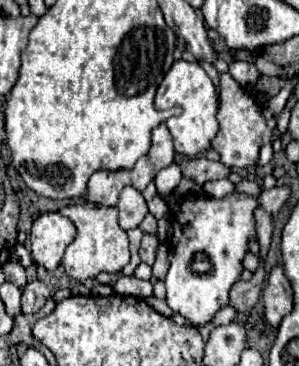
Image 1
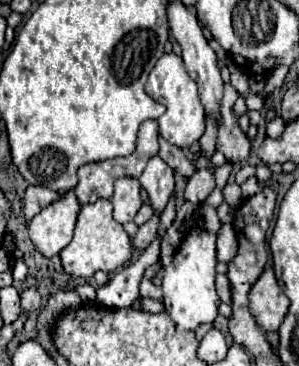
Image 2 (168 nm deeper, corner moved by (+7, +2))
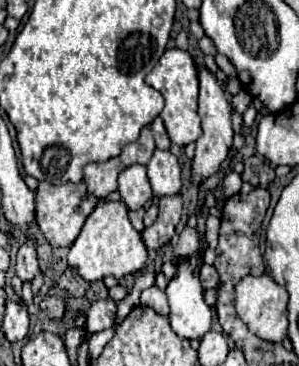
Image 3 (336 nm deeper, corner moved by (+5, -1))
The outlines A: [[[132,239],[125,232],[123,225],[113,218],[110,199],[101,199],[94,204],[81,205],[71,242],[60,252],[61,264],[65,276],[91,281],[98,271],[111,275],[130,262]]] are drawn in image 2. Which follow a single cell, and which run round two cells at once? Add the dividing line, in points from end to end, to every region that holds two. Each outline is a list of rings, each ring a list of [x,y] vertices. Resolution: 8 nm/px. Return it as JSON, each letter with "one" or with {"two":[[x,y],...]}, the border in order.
{"A":"one"}

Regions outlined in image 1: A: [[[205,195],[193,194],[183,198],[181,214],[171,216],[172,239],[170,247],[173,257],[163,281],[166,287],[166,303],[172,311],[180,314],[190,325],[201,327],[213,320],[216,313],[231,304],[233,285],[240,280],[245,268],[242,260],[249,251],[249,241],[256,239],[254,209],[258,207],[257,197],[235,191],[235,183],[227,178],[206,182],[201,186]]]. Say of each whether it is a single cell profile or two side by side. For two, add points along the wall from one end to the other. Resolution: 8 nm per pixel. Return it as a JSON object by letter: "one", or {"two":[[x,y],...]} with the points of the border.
{"A":{"two":[[234,191],[227,193],[221,198],[211,197],[206,194]]}}

